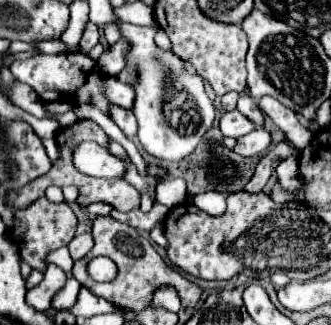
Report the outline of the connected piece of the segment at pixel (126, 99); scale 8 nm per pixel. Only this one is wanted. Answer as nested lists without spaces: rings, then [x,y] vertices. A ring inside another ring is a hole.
[[[104,75],[104,95],[108,100],[124,109],[131,110],[134,104],[135,92],[132,87],[118,82],[116,75]]]

